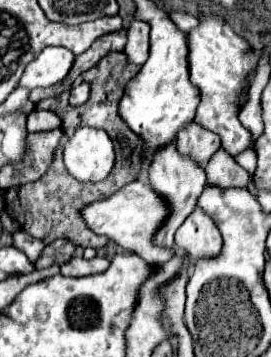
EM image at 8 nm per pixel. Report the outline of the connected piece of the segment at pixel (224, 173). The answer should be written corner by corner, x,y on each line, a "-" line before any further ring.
223,148
217,150
217,154
213,154
213,158
205,166
205,172
207,186
245,188
249,184
249,172
243,170

